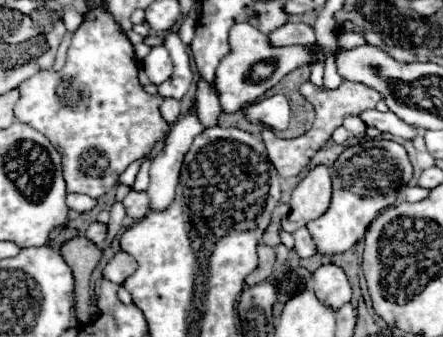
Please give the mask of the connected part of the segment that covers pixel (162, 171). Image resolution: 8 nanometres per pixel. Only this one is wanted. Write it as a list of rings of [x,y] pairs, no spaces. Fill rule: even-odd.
[[[185,113],[167,133],[161,151],[153,155],[149,169],[151,183],[147,189],[151,211],[165,211],[173,203],[183,157],[189,151],[193,137],[203,129],[205,127],[195,113]]]

